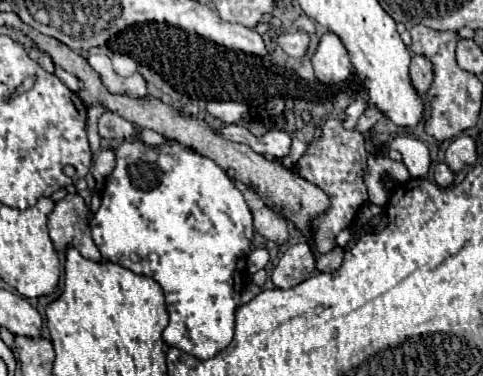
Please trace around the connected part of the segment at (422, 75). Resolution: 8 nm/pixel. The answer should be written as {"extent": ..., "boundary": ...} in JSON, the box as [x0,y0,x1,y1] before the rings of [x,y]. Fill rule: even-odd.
{"extent":[410,56,434,94],"boundary":[[[414,56],[412,58],[412,64],[410,64],[410,78],[412,78],[414,88],[420,94],[428,92],[430,90],[430,84],[432,84],[432,78],[434,78],[432,62],[426,56]]]}

